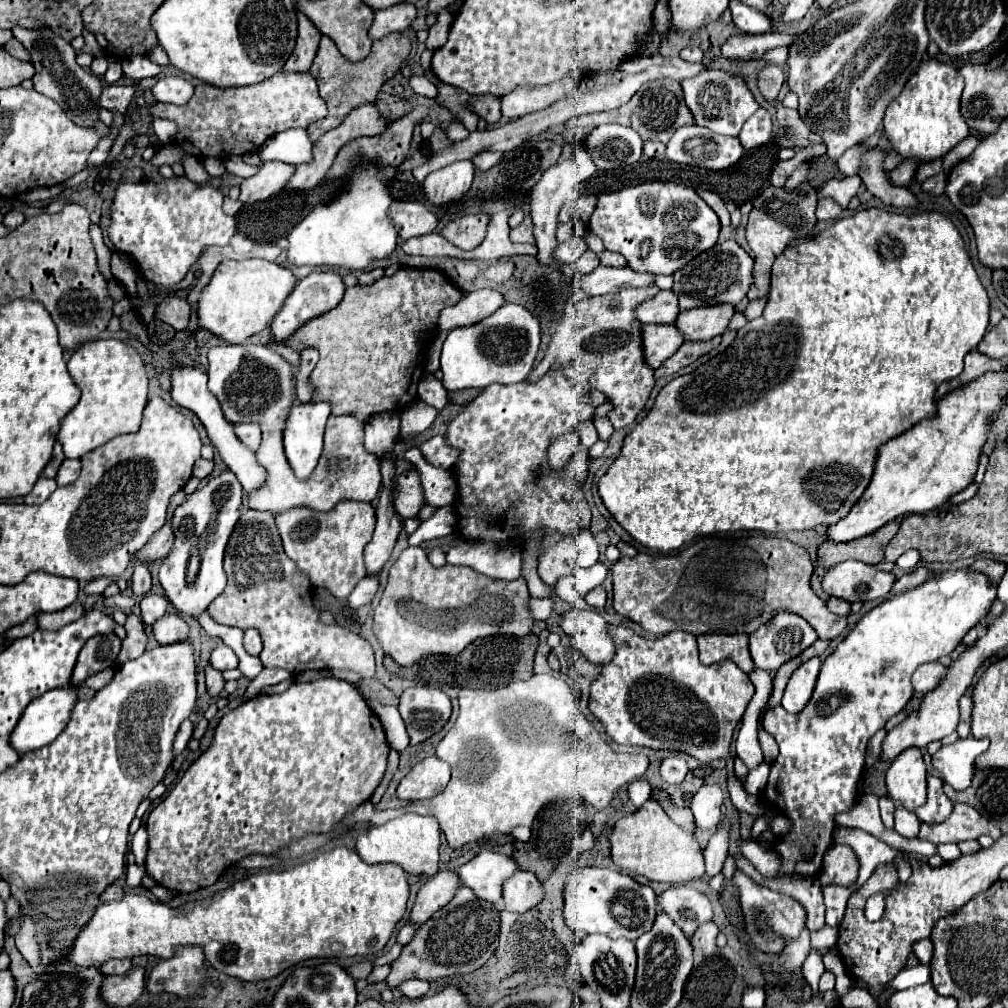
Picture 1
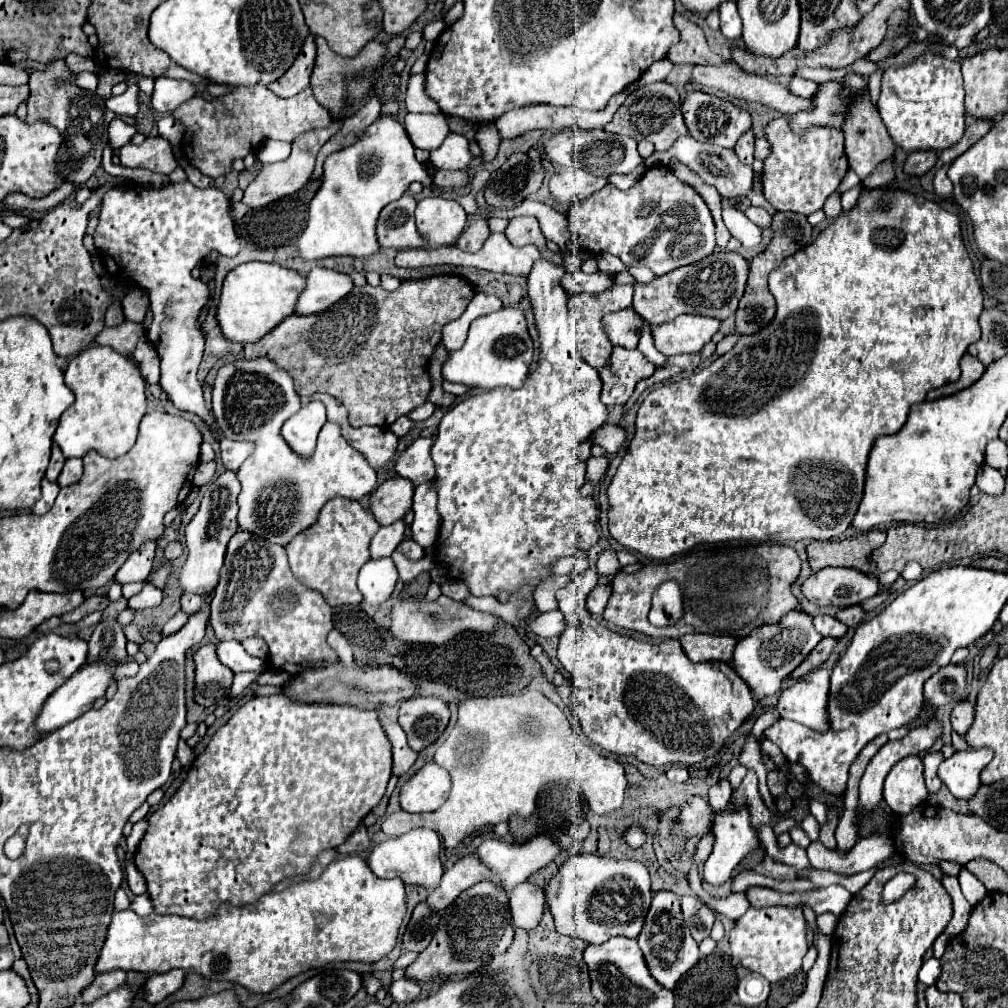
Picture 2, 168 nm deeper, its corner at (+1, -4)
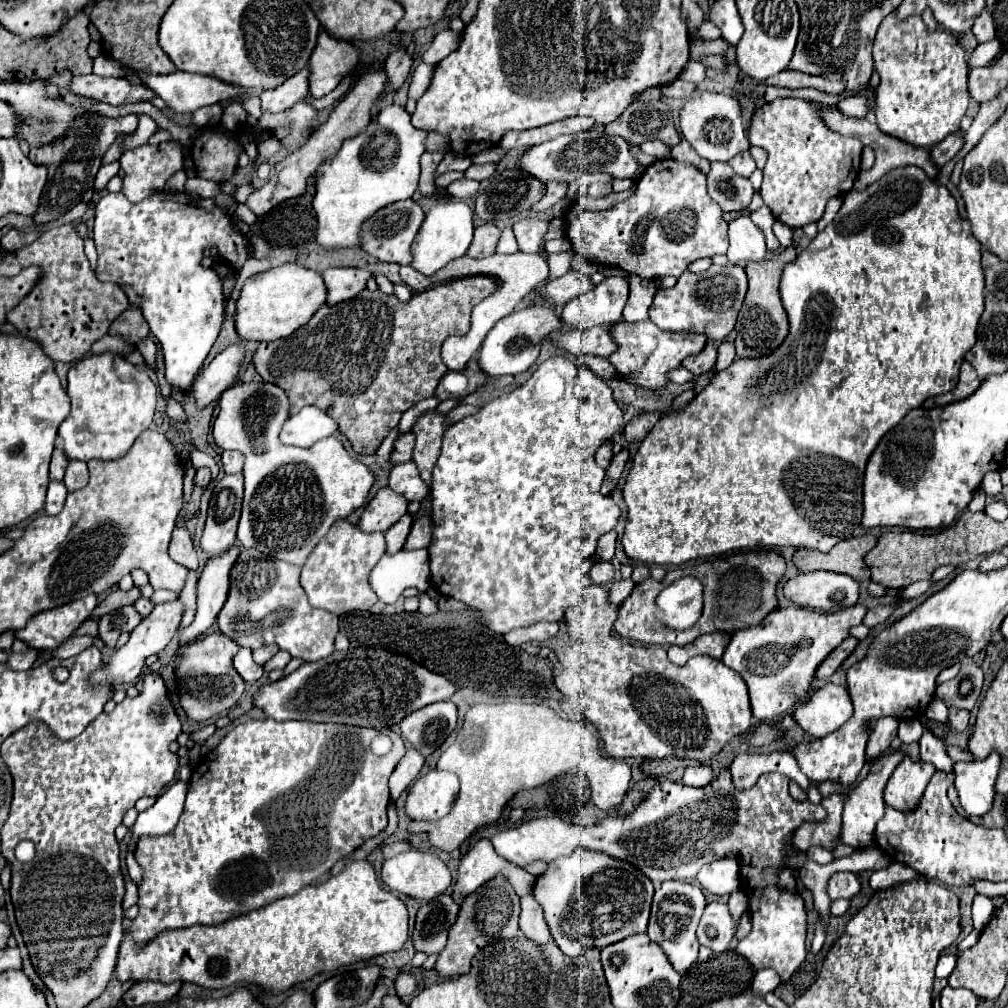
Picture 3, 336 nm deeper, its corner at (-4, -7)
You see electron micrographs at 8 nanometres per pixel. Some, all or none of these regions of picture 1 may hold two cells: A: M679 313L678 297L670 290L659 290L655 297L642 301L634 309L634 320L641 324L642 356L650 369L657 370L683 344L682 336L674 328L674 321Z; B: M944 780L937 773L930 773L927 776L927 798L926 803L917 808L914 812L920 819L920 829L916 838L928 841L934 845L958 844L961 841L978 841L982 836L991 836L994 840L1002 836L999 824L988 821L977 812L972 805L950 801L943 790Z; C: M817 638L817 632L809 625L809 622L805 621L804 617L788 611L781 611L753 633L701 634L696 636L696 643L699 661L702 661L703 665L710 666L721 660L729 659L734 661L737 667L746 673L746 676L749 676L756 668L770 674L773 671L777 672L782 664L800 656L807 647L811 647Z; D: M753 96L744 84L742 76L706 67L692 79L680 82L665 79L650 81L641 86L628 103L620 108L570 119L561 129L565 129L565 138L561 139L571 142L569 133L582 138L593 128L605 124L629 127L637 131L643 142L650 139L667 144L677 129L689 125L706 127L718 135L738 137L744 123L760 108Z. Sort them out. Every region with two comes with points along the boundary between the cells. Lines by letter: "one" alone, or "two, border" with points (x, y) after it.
A: two, border (673, 324), (647, 323), (641, 326)
B: two, border (954, 802), (945, 820), (940, 822), (920, 822)
C: two, border (748, 634), (748, 652), (755, 668)
D: two, border (680, 82), (683, 99), (693, 117), (694, 124)

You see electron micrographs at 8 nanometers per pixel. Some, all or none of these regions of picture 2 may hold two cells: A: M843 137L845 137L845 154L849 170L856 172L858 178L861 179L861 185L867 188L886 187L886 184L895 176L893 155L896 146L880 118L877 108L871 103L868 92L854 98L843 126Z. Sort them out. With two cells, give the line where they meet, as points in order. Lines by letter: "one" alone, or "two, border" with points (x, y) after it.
A: two, border (892, 159), (881, 163), (861, 181)

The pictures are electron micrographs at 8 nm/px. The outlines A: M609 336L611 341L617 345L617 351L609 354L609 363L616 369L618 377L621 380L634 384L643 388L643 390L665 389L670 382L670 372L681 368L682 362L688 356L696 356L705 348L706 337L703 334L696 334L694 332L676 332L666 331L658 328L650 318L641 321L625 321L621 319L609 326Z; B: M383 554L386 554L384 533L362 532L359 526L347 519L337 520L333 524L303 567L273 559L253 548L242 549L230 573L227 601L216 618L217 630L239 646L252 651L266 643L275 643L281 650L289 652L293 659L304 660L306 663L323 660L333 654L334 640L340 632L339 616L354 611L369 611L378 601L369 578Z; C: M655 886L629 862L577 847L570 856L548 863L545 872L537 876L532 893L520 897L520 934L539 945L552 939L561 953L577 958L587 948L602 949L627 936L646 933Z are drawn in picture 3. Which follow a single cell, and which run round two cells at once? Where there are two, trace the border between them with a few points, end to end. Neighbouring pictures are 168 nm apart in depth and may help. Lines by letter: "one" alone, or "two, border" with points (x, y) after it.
A: one
B: two, border (301, 567), (299, 583), (305, 592), (307, 600), (314, 607), (332, 611), (338, 616)
C: two, border (532, 893), (542, 909), (544, 920), (552, 938)

